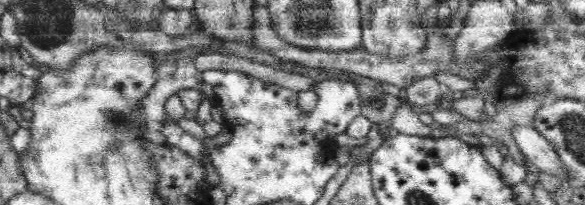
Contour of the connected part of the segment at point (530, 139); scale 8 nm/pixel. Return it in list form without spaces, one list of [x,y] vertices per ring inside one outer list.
[[[531,125],[515,127],[511,132],[511,137],[527,161],[542,172],[556,174],[562,178],[567,176],[553,147]]]

